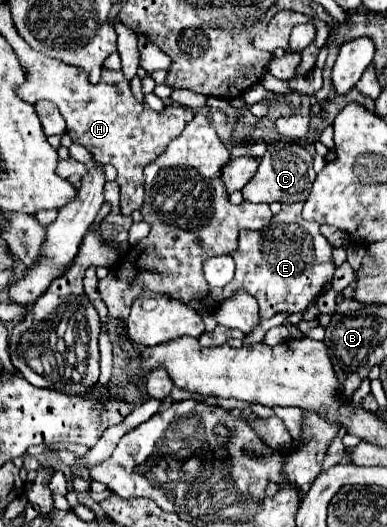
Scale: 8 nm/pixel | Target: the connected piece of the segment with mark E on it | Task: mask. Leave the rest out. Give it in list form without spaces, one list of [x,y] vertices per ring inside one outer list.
[[[303,203],[283,205],[281,213],[277,213],[267,227],[263,227],[259,231],[241,231],[239,233],[239,247],[231,255],[235,259],[237,271],[235,271],[233,281],[227,283],[227,287],[223,289],[223,297],[231,295],[231,291],[243,287],[257,299],[259,317],[269,319],[275,313],[301,313],[325,291],[327,283],[331,283],[335,279],[335,269],[337,269],[333,263],[333,247],[319,233],[319,227],[321,227],[319,223],[301,219],[301,215],[299,215],[301,207],[303,207]]]

